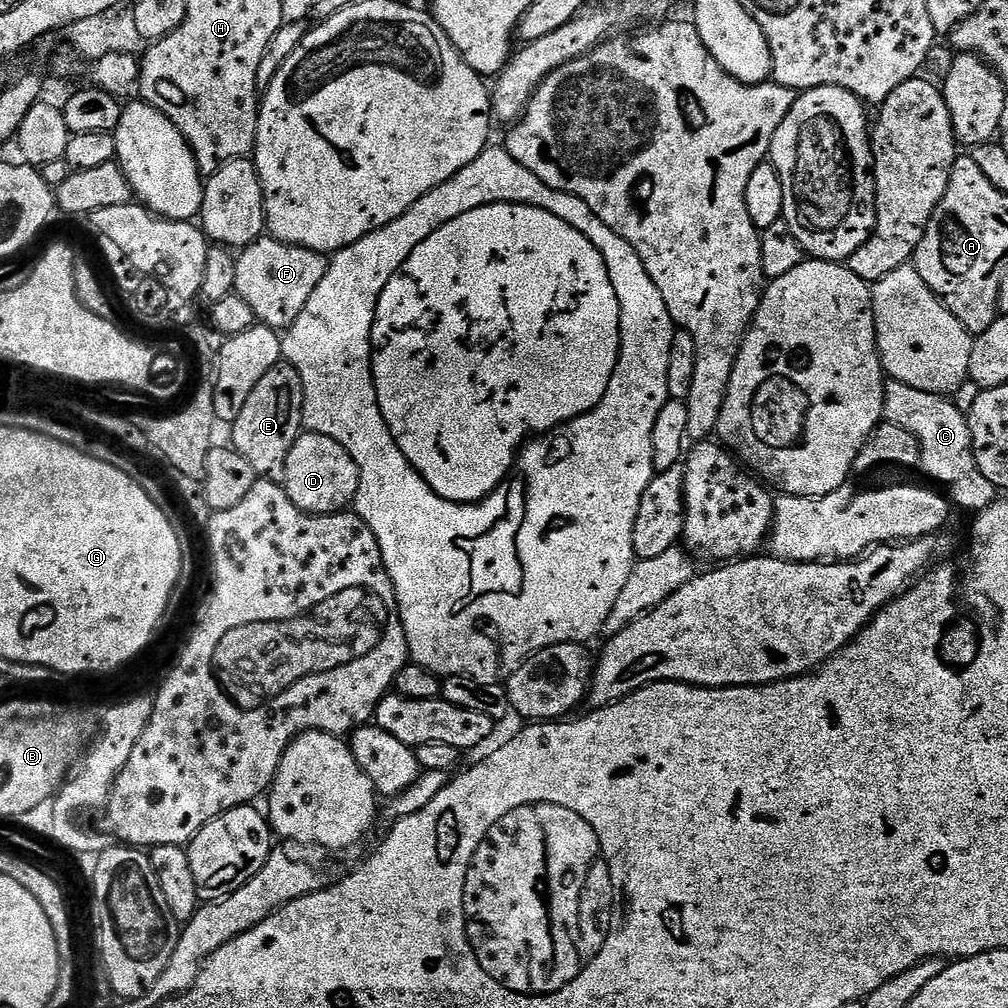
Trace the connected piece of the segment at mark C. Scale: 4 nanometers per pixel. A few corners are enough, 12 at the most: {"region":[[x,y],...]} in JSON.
{"region":[[889,379],[884,420],[918,438],[920,470],[969,514],[998,489],[967,413]]}

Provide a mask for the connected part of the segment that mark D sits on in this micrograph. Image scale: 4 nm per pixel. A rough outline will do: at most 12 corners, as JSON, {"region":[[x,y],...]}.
{"region":[[304,430],[282,486],[303,512],[345,511],[359,481],[334,438]]}

